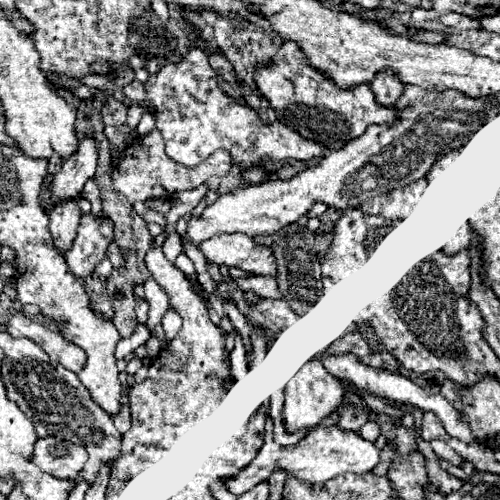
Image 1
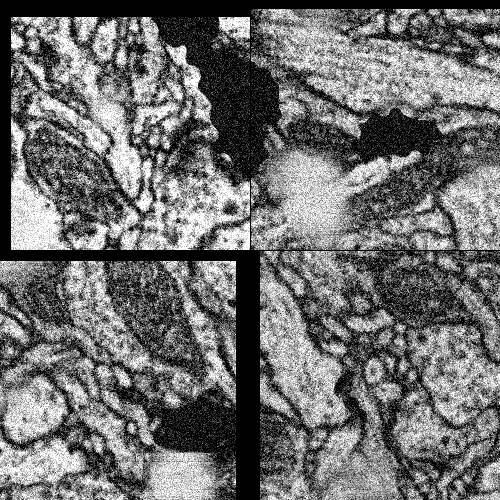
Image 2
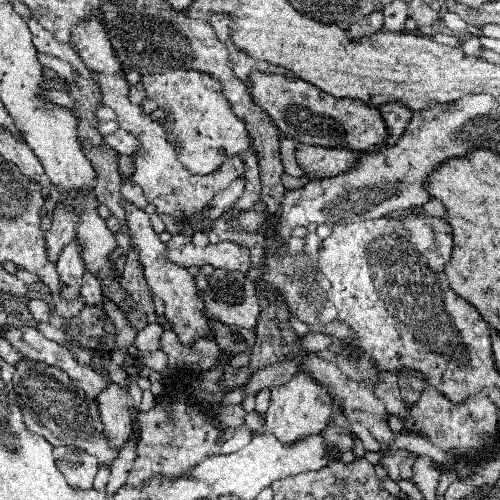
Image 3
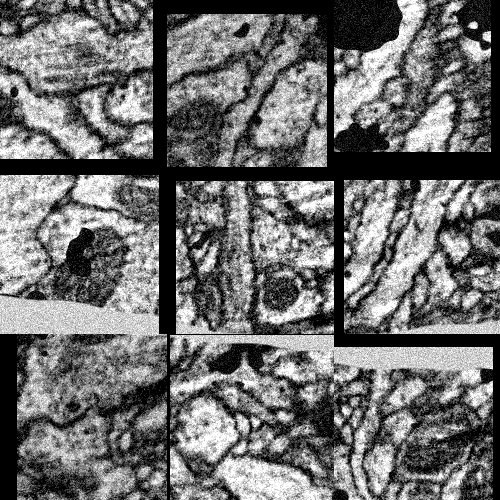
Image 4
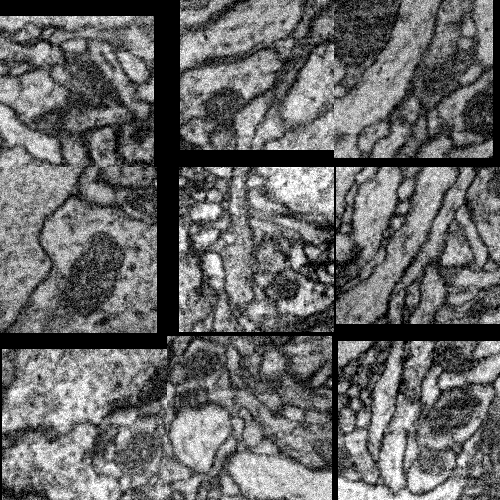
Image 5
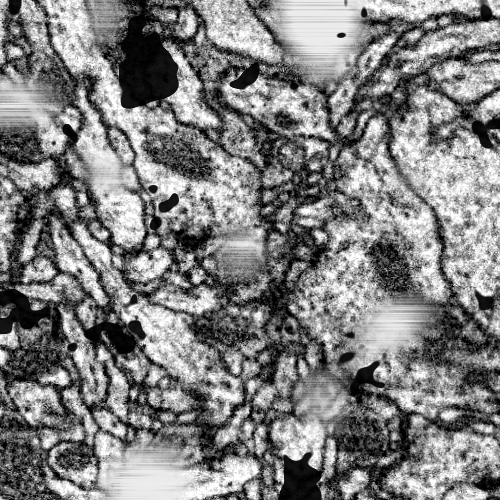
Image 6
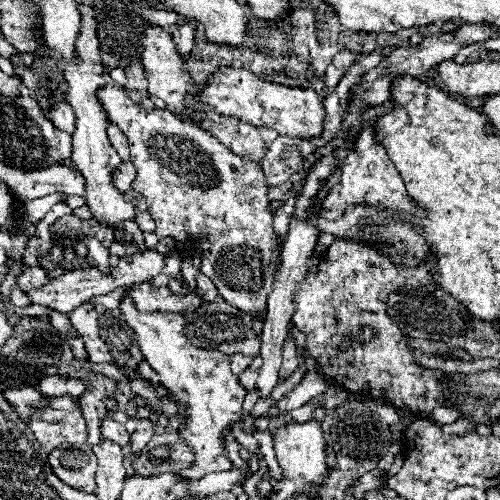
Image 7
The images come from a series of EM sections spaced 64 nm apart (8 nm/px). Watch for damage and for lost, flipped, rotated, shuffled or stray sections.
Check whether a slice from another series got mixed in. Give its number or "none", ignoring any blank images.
none

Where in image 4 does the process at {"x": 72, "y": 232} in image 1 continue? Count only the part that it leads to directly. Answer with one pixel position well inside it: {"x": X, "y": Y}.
{"x": 438, "y": 273}

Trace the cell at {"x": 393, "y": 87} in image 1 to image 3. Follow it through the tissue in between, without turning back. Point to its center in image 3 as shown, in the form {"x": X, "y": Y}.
{"x": 396, "y": 118}

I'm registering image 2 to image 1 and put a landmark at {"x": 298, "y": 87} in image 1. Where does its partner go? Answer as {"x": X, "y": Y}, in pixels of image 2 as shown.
{"x": 313, "y": 109}

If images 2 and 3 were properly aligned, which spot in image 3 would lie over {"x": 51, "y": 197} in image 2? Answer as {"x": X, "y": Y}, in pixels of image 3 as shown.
{"x": 40, "y": 431}

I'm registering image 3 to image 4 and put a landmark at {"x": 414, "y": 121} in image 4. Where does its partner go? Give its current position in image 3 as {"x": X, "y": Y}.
{"x": 76, "y": 150}

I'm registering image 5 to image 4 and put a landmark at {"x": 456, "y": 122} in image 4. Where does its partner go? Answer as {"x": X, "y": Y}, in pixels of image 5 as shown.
{"x": 457, "y": 142}

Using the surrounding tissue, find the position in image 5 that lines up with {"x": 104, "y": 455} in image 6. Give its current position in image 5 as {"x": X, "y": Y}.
{"x": 400, "y": 463}

